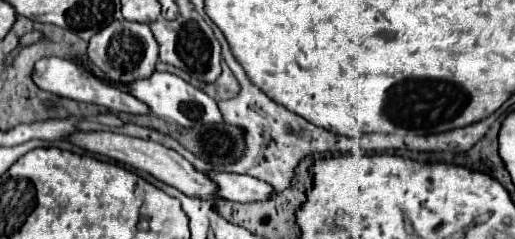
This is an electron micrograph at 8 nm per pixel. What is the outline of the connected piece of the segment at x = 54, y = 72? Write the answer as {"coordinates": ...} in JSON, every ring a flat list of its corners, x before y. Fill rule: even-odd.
{"coordinates":[[48,57,48,59,40,59,34,67,34,83,50,93,56,93,60,97,68,97,74,101,86,101,86,103,96,103,96,105,104,105,114,113,132,113,132,115,150,115,150,113,136,113,136,111,150,111,150,107,146,107,146,103,138,101,134,95,124,93,116,87,104,85,100,83,94,75,90,75,88,71,84,71,80,65,76,65,76,61,66,61,60,57]]}

